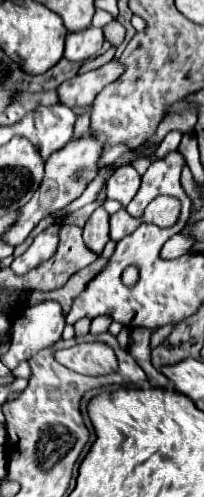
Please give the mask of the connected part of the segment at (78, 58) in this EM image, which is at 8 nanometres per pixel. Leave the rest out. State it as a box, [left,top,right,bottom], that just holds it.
[64,26,104,62]

